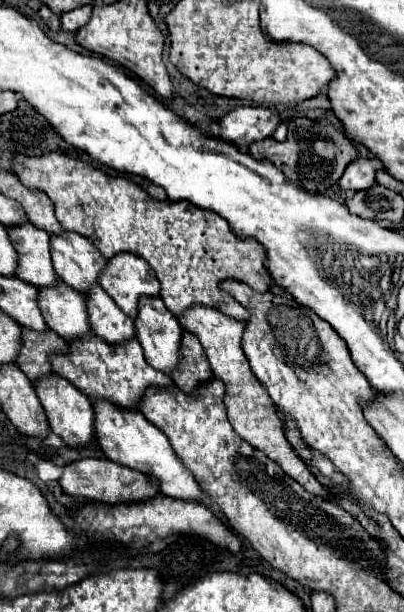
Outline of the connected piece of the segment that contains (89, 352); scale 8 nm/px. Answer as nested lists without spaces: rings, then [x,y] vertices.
[[[86,336],[82,340],[74,340],[70,344],[68,354],[54,354],[52,358],[54,374],[72,382],[80,392],[84,392],[92,400],[108,400],[124,410],[140,412],[142,394],[148,388],[170,388],[174,390],[174,382],[170,376],[154,370],[142,352],[142,346],[136,340],[124,342],[122,346],[110,346],[102,342],[98,336]]]

